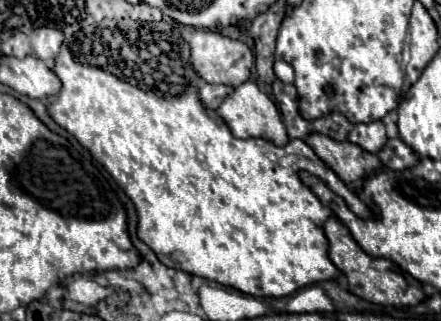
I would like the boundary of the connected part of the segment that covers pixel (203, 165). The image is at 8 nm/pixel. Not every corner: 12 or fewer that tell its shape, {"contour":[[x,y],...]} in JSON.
{"contour":[[188,27],[66,37],[48,115],[160,259],[252,297],[330,281],[316,153],[236,139]]}

